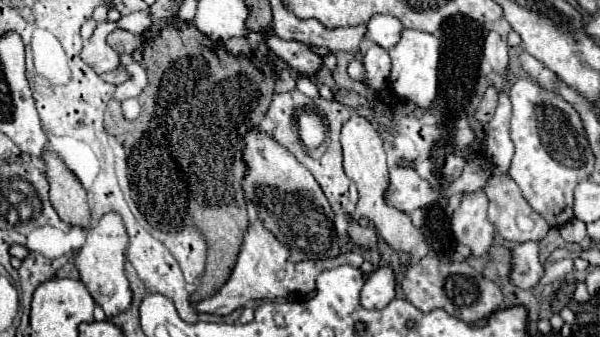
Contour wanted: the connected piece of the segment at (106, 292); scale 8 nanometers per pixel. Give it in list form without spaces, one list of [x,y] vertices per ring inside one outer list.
[[[109,213],[99,221],[97,227],[87,229],[87,241],[75,257],[75,265],[79,269],[83,285],[87,287],[87,291],[91,293],[95,303],[109,317],[115,317],[115,315],[127,311],[133,301],[133,293],[131,293],[129,281],[125,277],[125,269],[123,269],[125,249],[127,249],[127,233],[125,233],[123,221],[119,219],[119,215]]]

